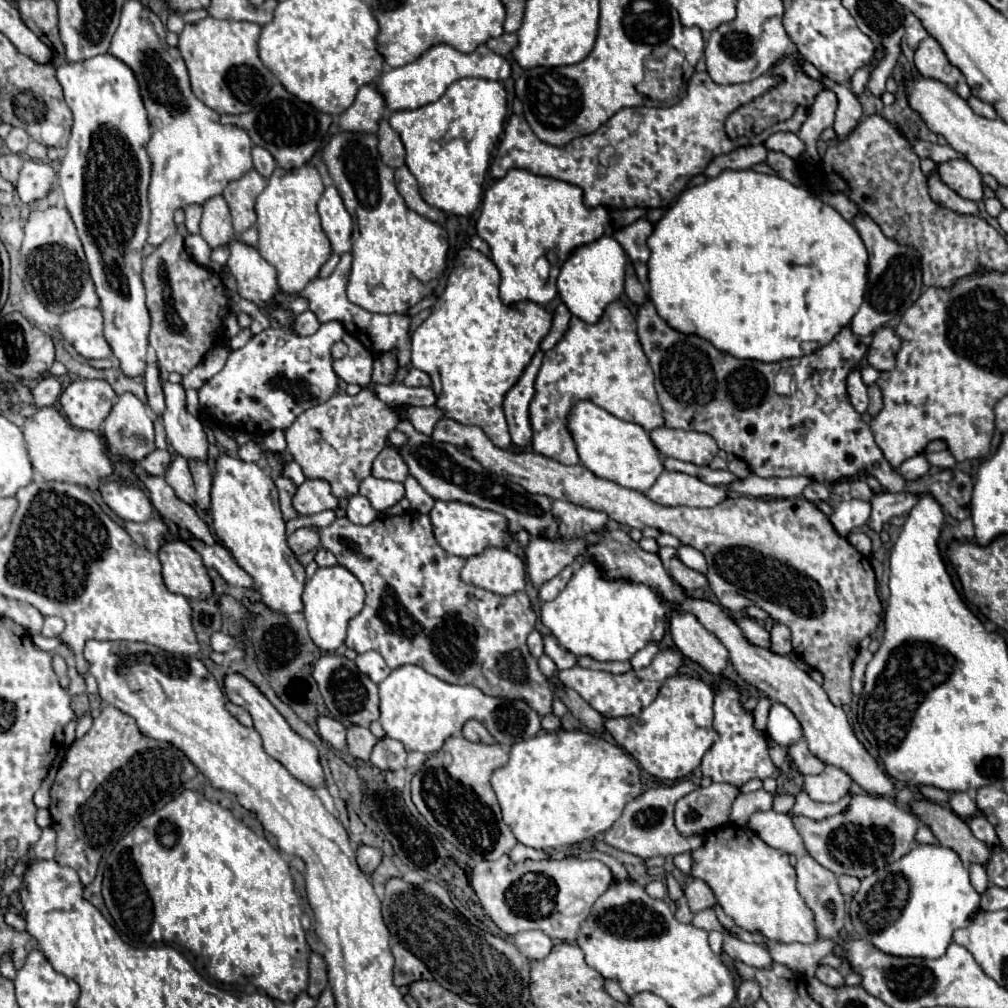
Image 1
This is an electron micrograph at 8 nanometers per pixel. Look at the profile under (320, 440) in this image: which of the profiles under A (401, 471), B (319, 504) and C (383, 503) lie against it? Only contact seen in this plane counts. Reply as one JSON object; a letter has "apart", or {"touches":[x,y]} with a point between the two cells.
{"A":{"touches":[376,457]},"B":{"touches":[329,486]},"C":{"touches":[361,481]}}

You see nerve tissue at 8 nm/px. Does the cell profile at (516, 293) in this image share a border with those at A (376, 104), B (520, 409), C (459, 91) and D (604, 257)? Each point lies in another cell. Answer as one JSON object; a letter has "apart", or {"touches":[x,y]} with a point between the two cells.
{"A":"apart","B":"apart","C":{"touches":[481,198]},"D":{"touches":[568,258]}}

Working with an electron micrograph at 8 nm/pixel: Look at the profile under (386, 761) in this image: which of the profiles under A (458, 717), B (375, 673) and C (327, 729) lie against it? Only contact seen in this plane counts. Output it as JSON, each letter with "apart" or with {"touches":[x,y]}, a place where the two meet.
{"A":{"touches":[397,740]},"B":"apart","C":"apart"}

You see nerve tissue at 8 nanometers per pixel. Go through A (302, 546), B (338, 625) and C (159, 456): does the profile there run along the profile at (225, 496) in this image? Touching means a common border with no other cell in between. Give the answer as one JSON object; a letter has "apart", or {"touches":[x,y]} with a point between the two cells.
{"A":{"touches":[290,548]},"B":{"touches":[302,598]},"C":"apart"}

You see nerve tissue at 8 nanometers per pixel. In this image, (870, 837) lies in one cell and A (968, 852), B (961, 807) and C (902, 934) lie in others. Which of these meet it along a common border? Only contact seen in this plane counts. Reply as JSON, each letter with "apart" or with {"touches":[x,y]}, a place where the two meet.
{"A":{"touches":[916,816]},"B":"apart","C":{"touches":[889,863]}}

